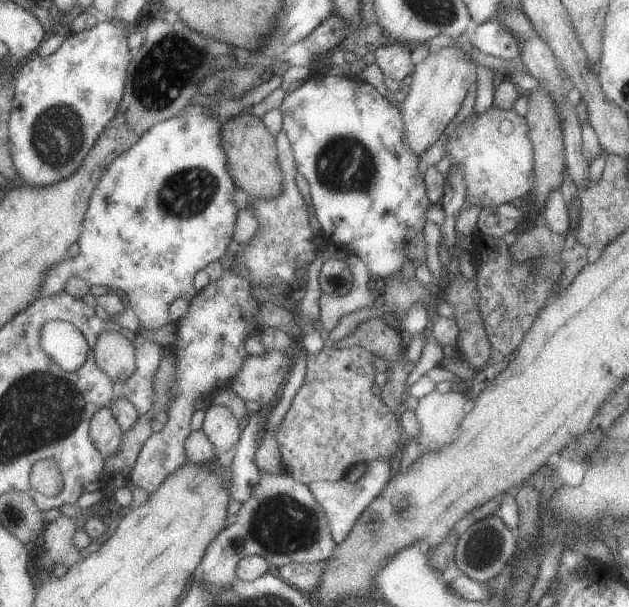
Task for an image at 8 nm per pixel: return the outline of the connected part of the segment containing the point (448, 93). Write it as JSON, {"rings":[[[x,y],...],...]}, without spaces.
{"rings":[[[448,45],[440,51],[432,51],[432,54],[426,56],[414,68],[414,73],[408,81],[409,93],[399,108],[404,119],[406,143],[418,157],[429,151],[430,147],[442,137],[444,129],[460,109],[468,87],[476,82],[475,65],[467,53],[460,51],[454,45]]]}

